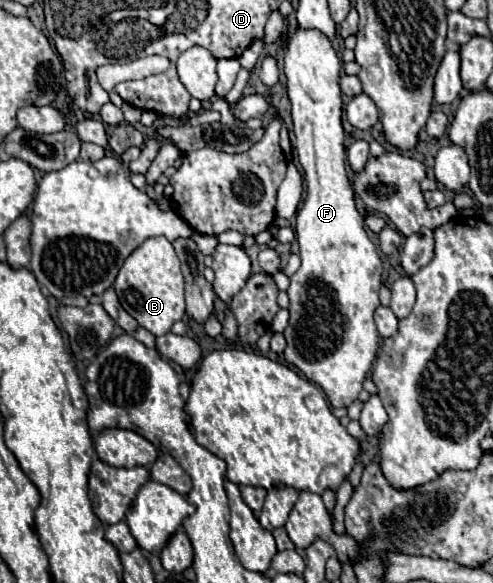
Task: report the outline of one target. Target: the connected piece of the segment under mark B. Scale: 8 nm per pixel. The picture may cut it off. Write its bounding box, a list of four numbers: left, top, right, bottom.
[115,238,185,334]

